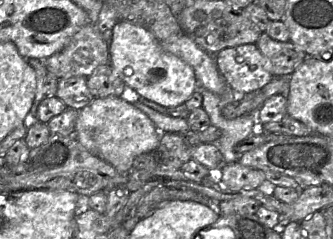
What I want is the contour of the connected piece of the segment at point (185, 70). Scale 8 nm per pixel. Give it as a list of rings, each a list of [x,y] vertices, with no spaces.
[[[119,21],[113,27],[109,65],[126,86],[166,108],[184,104],[198,88],[198,81],[189,64],[165,51],[161,42],[147,29],[128,21]]]

